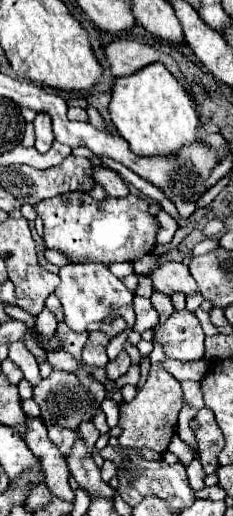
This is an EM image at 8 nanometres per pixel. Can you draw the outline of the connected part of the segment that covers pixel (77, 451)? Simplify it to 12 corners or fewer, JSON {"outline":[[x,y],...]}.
{"outline":[[76,439],[66,457],[72,477],[90,497],[114,499],[116,491],[100,479],[100,469]]}

